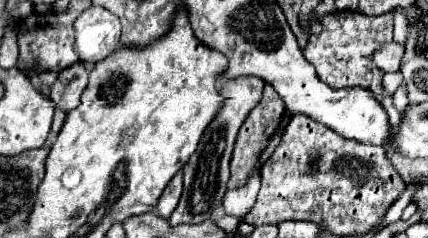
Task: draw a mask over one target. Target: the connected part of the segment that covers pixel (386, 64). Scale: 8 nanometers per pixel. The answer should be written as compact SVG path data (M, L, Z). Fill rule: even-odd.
M399 43L383 45L383 49L379 49L379 53L375 53L375 65L379 65L379 69L383 69L385 73L399 71L401 59L403 59L403 47Z

